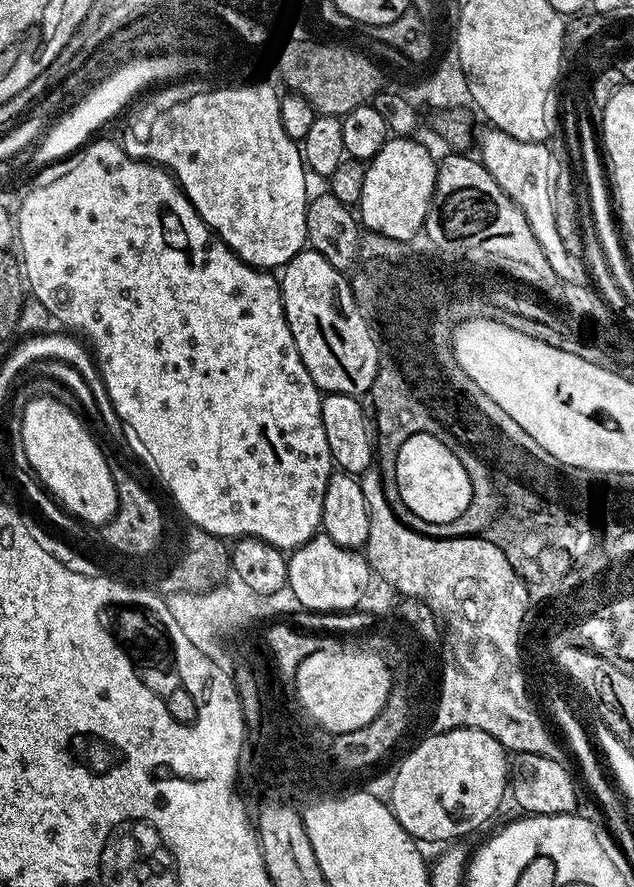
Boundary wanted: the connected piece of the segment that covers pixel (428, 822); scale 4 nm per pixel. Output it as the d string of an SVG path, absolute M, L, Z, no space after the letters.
M473 727L432 732L400 764L388 805L399 824L419 843L448 844L482 827L506 800L510 778L507 749Z

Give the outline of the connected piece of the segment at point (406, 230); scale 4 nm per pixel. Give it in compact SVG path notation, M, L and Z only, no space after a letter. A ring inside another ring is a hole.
M393 135L382 150L367 161L358 205L359 223L367 231L409 242L415 241L416 235L421 235L434 194L438 160L432 157L426 145L416 140L412 136Z

